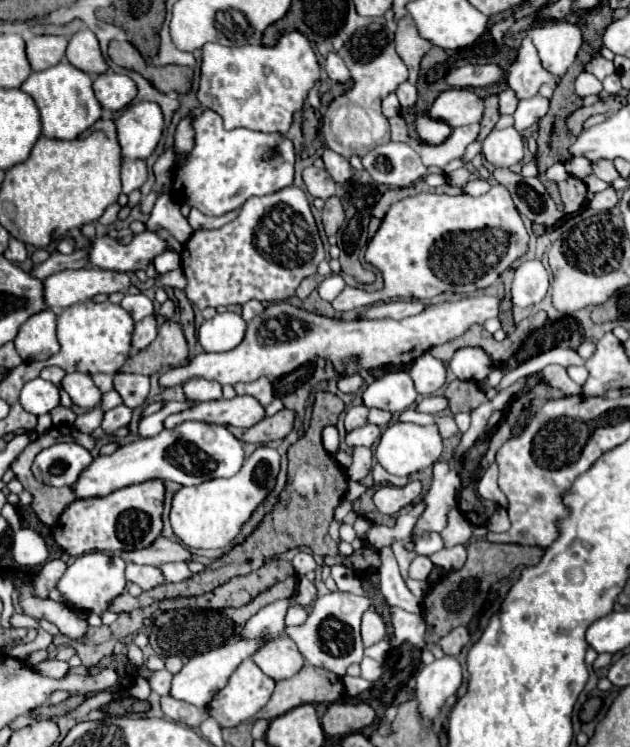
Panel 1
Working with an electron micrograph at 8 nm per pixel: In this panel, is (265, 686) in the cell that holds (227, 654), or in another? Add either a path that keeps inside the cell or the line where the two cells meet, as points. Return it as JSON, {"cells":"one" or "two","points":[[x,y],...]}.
{"cells":"two","points":[[207,707],[214,698],[214,695],[226,687],[236,669],[246,659],[252,658]]}

